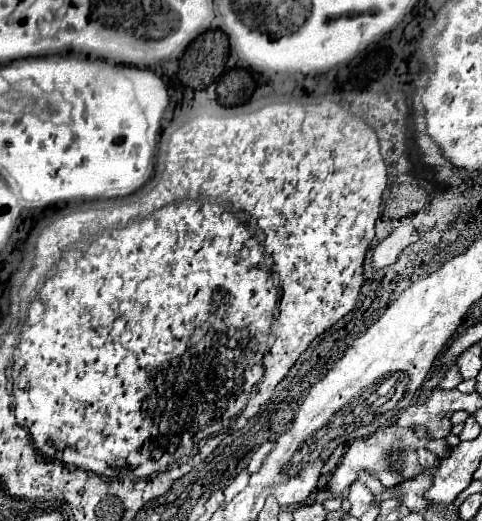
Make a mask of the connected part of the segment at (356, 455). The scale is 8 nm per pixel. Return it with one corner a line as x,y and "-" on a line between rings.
387,426
387,428
381,428
379,432
367,436
367,438
361,438
361,440
355,440
353,444
349,444
349,448
345,450
343,454
343,462
339,464
339,468
335,470
335,474
331,476
329,480
329,488
333,494
343,494
357,478
357,472
359,470
367,470
371,474
375,474
383,486
391,488
399,482
403,482
405,478
413,478
415,474
419,474
421,466
417,462
417,456
415,456
415,450
417,448
427,448
431,450
437,458
441,458
447,448
447,444
443,440
427,440
427,438
419,438
415,434
415,428
401,428
401,426

